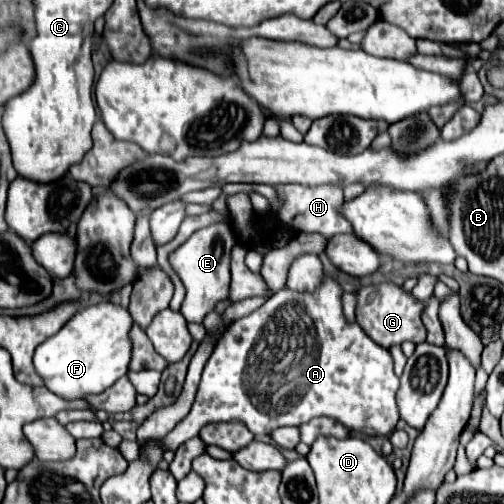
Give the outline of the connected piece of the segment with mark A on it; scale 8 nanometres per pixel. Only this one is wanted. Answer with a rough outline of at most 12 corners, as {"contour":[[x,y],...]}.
{"contour":[[342,285],[286,287],[234,321],[190,415],[254,435],[328,415],[392,433],[390,351]]}

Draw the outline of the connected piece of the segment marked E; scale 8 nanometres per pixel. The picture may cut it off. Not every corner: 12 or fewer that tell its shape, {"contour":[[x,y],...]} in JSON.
{"contour":[[232,227],[198,229],[170,255],[180,309],[202,323],[228,299]]}

